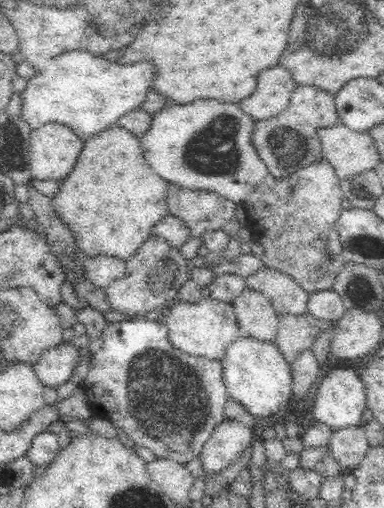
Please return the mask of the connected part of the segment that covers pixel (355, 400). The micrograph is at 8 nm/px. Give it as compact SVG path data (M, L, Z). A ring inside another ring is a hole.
M343 363L333 365L335 369L331 369L319 377L319 383L316 389L316 399L313 405L313 415L316 420L321 420L333 427L333 429L358 425L363 419L363 411L367 409L367 392L366 385L361 377L361 370L355 370Z

